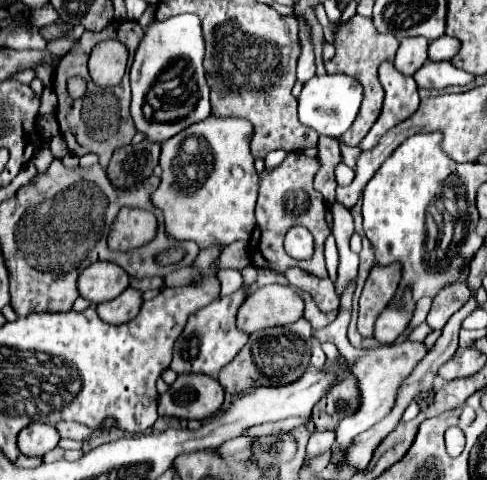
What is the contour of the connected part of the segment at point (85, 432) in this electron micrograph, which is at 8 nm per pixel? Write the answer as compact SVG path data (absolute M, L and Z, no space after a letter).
M60 421L56 425L60 437L70 437L70 439L76 439L76 441L86 441L92 431L88 427L84 427L82 423L66 423L66 421Z

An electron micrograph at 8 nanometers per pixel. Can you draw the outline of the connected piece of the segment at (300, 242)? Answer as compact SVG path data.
M296 225L286 233L284 249L294 259L310 259L314 253L314 238L311 232Z

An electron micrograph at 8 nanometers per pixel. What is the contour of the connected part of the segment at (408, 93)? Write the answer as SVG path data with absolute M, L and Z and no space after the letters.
M384 61L378 73L380 73L380 83L386 91L386 99L384 99L384 107L382 107L378 121L362 139L360 149L372 149L388 129L402 123L410 115L414 115L420 105L418 85L414 77L396 71L392 61Z

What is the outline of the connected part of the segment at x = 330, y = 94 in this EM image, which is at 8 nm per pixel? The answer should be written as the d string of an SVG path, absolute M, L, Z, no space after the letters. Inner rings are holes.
M344 73L314 75L304 85L304 89L298 97L298 117L300 117L302 125L312 127L318 135L338 139L354 123L354 119L358 115L358 109L360 109L360 103L362 103L362 87L350 75L344 75Z

